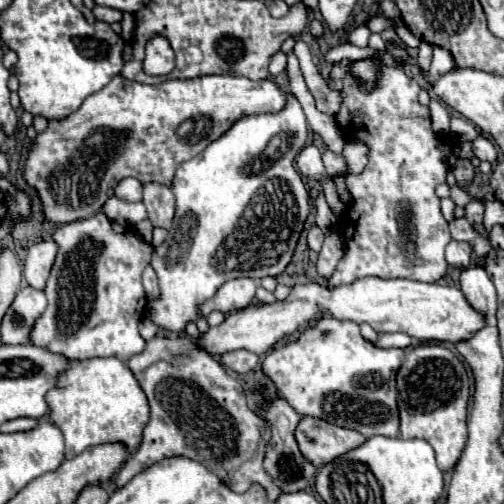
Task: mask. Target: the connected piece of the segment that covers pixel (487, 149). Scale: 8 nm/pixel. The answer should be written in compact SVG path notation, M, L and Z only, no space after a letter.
M484 136L476 138L476 140L472 142L472 148L474 148L474 154L476 154L480 160L488 160L490 164L494 164L494 162L498 160L498 152L496 152L494 144L492 144L488 138L484 138Z

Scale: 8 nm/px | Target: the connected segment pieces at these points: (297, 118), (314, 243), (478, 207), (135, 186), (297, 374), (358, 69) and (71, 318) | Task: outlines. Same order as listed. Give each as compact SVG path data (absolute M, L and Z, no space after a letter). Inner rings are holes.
M288 94L286 98L286 104L280 112L276 114L260 114L260 116L248 116L248 118L240 118L236 120L236 124L224 134L220 136L218 140L214 140L198 158L192 158L184 164L180 164L180 168L176 170L176 176L172 180L172 192L176 196L176 216L174 216L174 222L170 232L168 232L168 238L162 246L156 248L156 254L152 258L152 268L158 276L158 282L160 282L160 298L150 302L148 304L148 312L150 312L150 320L154 324L158 324L160 328L166 328L166 330L172 330L172 332L180 332L184 330L184 326L190 322L190 320L198 320L200 318L200 306L212 298L216 294L216 290L226 282L226 280L232 280L232 278L242 278L242 276L248 276L248 278L264 278L264 276L278 276L284 272L284 268L290 264L292 260L292 254L294 254L294 248L296 248L296 242L300 238L300 232L304 228L304 222L310 214L310 196L302 184L302 178L300 174L296 172L294 168L294 158L300 154L300 150L304 148L308 140L308 122L306 122L306 114L300 106L300 102L296 100L294 94ZM276 138L276 148L270 148L270 142Z
M312 226L308 232L308 246L313 251L320 251L324 240L324 234L318 226Z
M470 202L466 206L466 220L470 224L480 224L482 216L484 216L484 204L482 202Z
M132 178L120 180L120 184L116 186L116 196L120 200L126 200L126 202L140 202L142 200L142 184L140 184L140 180L132 180Z
M320 318L296 340L266 354L262 372L276 384L278 394L302 416L328 420L356 430L366 438L398 436L398 406L390 398L390 384L404 360L400 348L378 348L360 336L352 320Z
M358 60L352 64L350 70L354 76L360 76L368 88L372 88L378 80L378 68L380 68L380 64L374 60Z
M98 212L86 220L76 220L60 226L54 232L54 242L58 246L58 256L52 266L48 284L44 288L44 294L48 298L48 308L32 328L30 336L32 344L64 354L70 360L88 360L102 356L130 360L134 354L140 354L146 348L146 340L142 340L138 324L148 304L142 288L142 272L150 264L150 258L154 254L152 244L144 242L130 228L124 228L108 220L104 212Z

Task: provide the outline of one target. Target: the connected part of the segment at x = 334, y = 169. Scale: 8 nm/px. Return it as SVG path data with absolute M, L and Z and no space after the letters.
M326 150L326 152L322 154L322 160L324 160L324 166L326 166L328 176L332 176L332 178L334 178L338 172L342 172L344 166L346 166L344 158L338 156L338 154L334 154L332 150Z

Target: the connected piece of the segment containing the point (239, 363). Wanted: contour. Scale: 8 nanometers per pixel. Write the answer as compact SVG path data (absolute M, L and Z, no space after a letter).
M234 350L234 352L222 354L220 362L222 362L222 366L228 366L238 374L246 374L246 372L254 370L254 366L258 364L258 356L248 350Z

